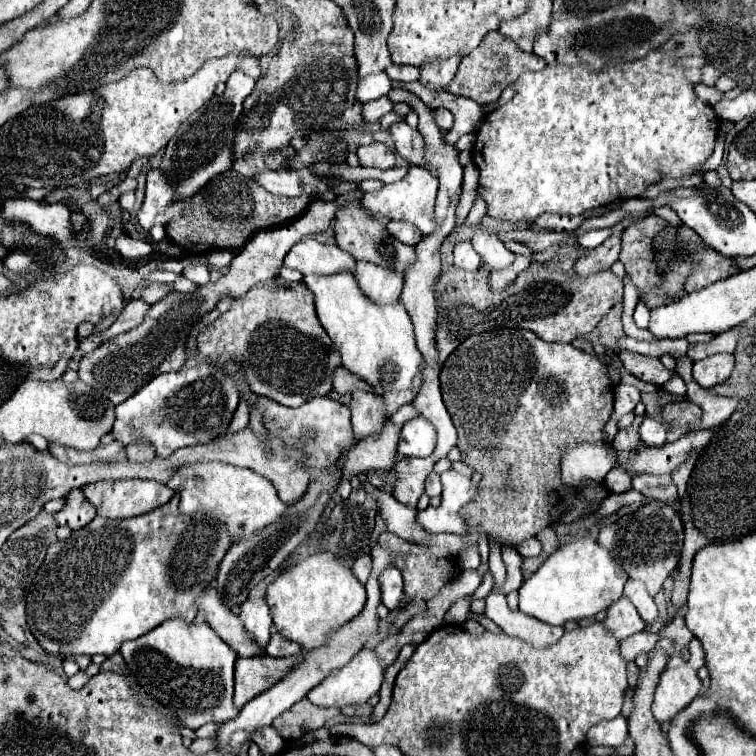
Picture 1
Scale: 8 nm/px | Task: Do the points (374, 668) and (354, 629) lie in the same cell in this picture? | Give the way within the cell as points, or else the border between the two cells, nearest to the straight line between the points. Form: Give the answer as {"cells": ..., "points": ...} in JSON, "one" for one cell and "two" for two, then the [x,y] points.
{"cells":"two","points":[[307,697],[307,694],[333,670],[348,664],[368,645]]}

